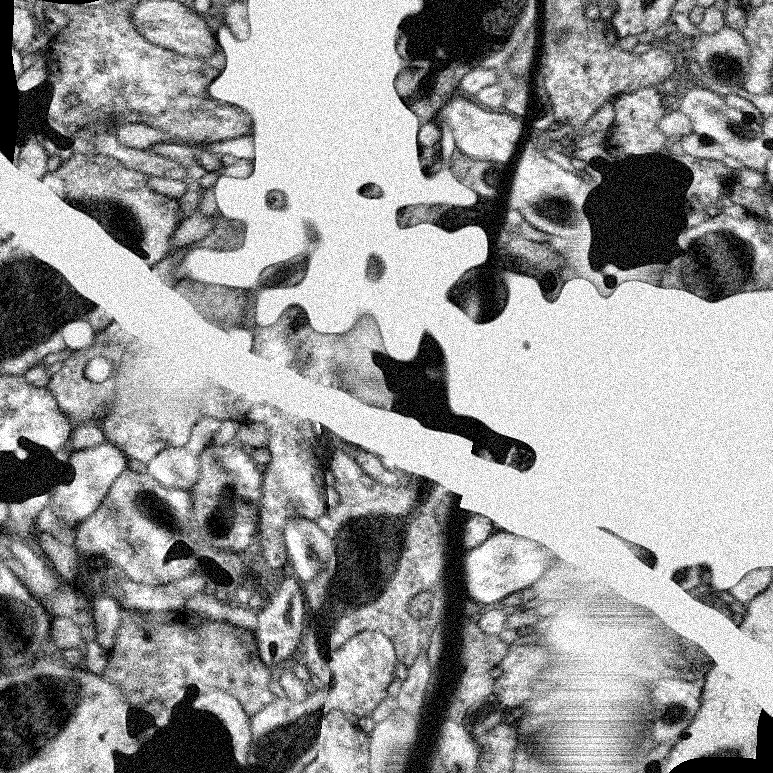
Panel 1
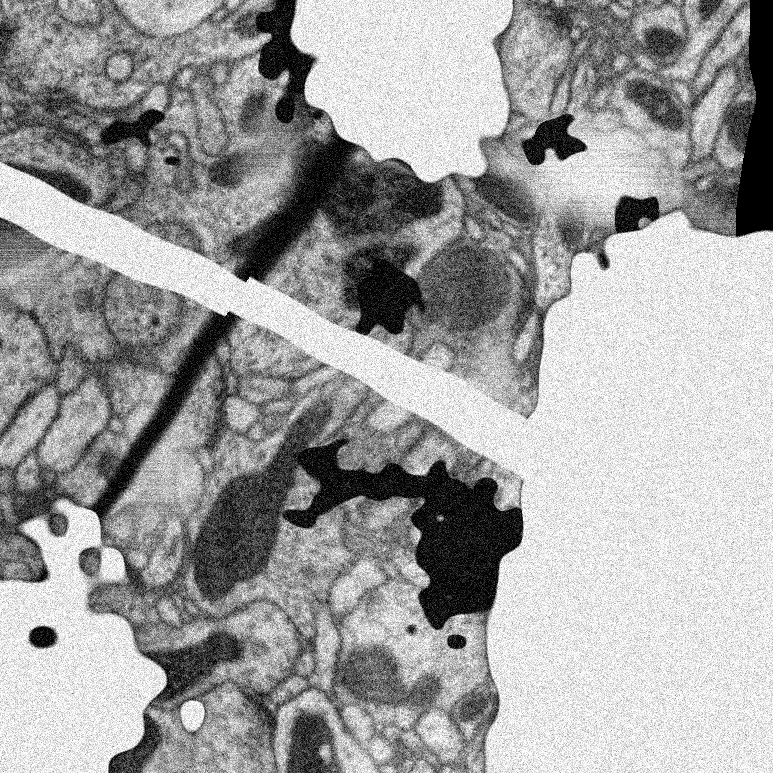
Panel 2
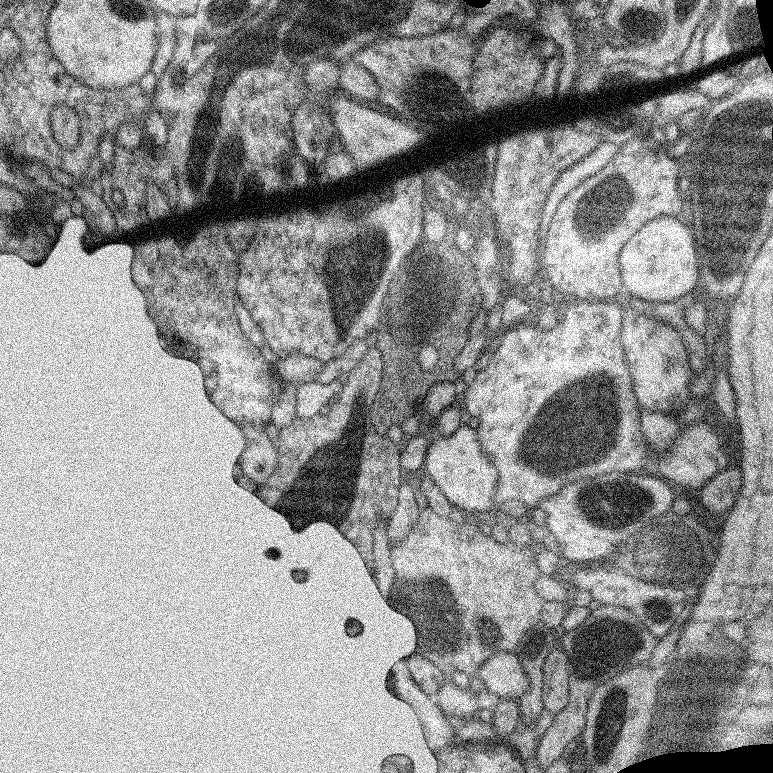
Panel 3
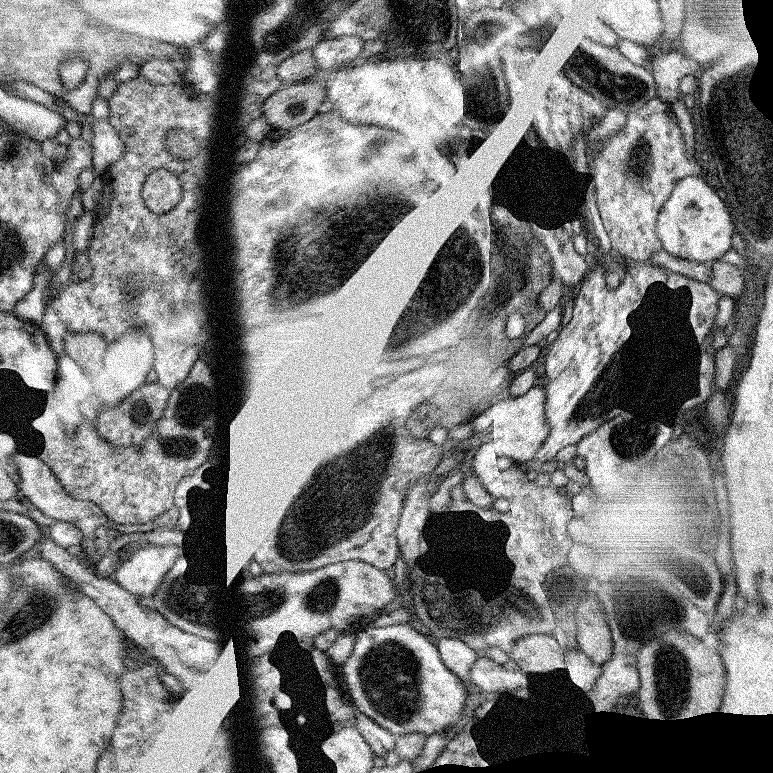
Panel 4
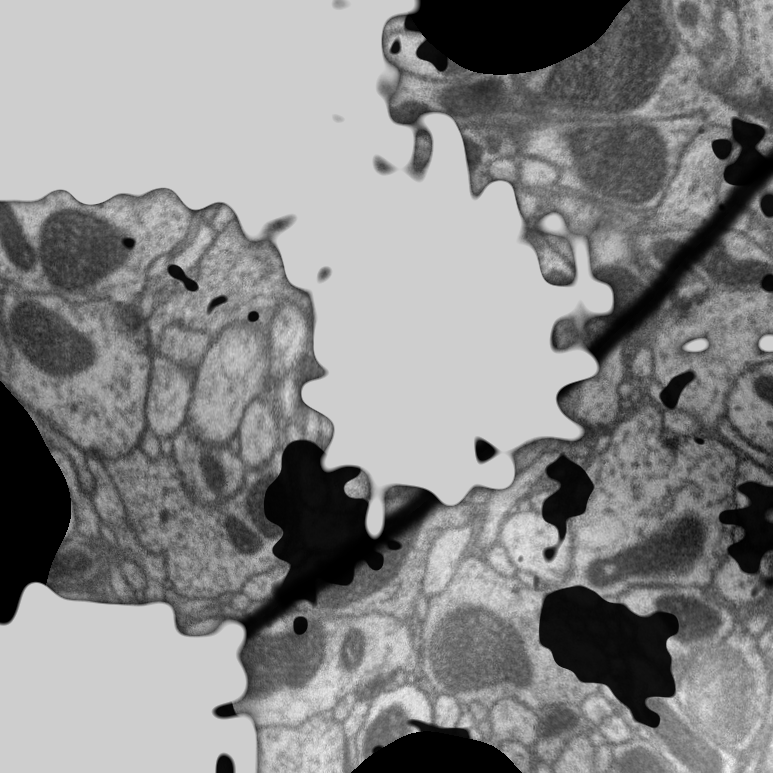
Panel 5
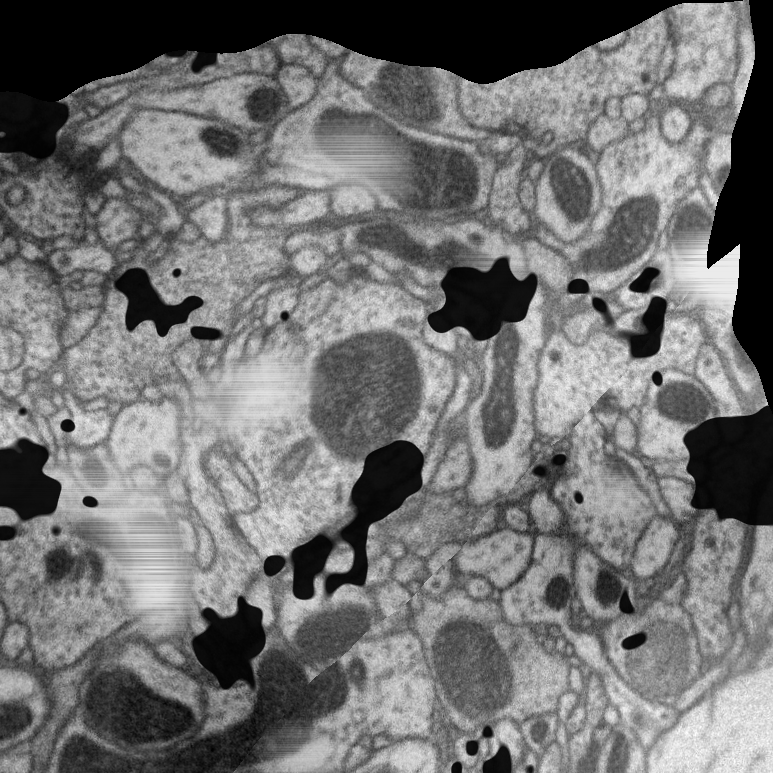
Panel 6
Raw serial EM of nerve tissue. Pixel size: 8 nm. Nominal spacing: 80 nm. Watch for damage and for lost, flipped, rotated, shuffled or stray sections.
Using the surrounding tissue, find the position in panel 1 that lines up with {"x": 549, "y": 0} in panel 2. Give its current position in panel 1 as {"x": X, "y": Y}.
{"x": 599, "y": 11}

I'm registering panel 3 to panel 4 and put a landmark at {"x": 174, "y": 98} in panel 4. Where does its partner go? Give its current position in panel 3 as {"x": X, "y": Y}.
{"x": 144, "y": 157}

